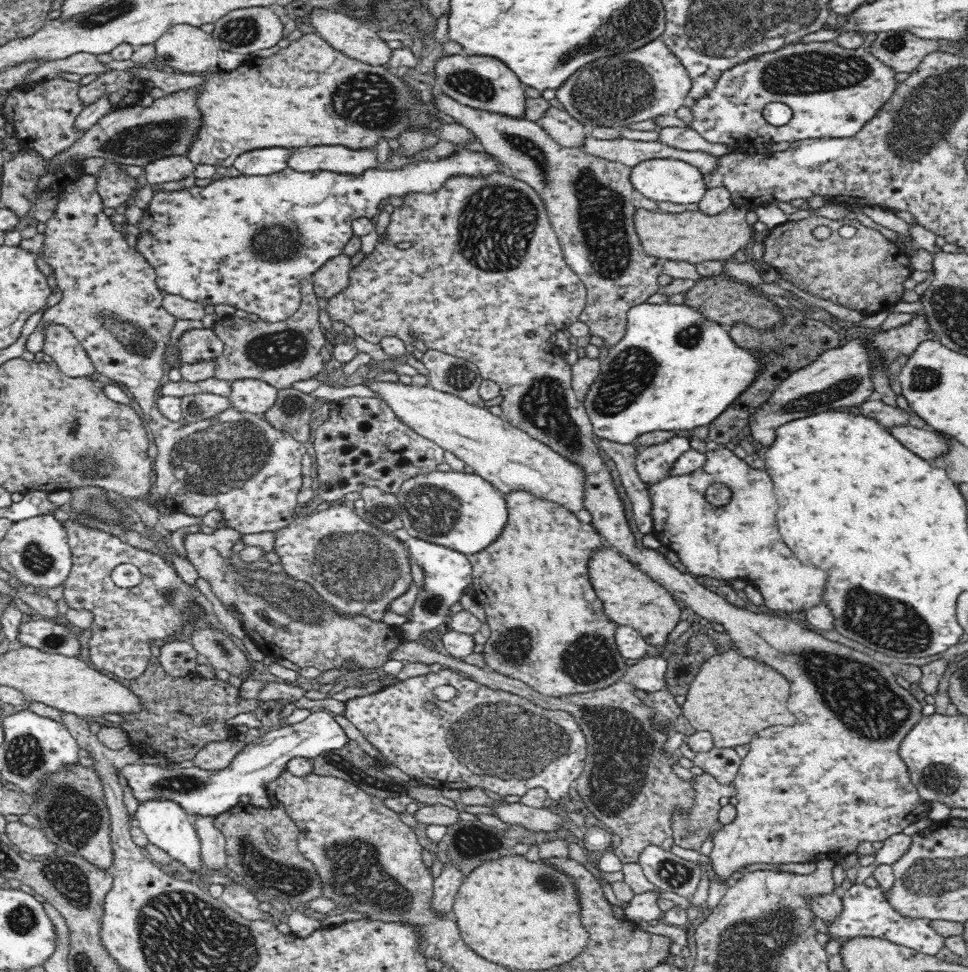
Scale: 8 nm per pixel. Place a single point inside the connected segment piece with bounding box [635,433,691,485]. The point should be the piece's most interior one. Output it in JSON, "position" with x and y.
{"position":[654,461]}

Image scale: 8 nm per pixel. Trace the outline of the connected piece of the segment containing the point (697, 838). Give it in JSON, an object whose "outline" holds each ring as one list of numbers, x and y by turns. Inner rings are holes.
{"outline":[[702,773,693,776,690,780,690,785,694,787,694,804,688,810,672,810,671,830,672,838,676,846,686,848,686,850,699,850,707,838,713,837,724,828,724,825,719,821,719,810,721,808,720,798,723,796,732,797,736,794,734,785,722,785,716,779,708,774]]}

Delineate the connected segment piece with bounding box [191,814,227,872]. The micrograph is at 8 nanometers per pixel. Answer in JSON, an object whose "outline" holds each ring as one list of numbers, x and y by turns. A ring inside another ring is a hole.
{"outline":[[194,814,191,818,198,839,200,839,200,850,203,864,218,872,226,866,225,837,214,825,216,817,202,817]]}

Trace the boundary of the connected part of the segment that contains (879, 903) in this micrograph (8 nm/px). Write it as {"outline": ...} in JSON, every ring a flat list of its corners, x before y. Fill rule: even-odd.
{"outline":[[880,864,873,871,872,876,878,881,878,887,868,890,865,885,852,885,849,889,840,890,842,899,842,910,832,922,826,923,827,942,824,947,828,956,834,956,838,952,838,942,836,938,852,938,854,936,873,936,874,938,886,939,900,946,917,950,918,952,935,955,944,948,944,937,941,937,928,925,928,919,912,919,896,913,894,907,886,904,884,895,886,890,894,884,894,873,891,865]]}

